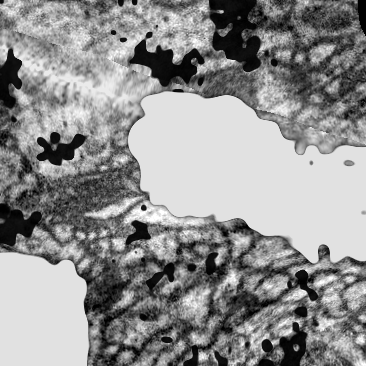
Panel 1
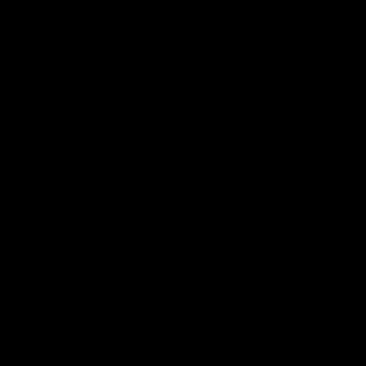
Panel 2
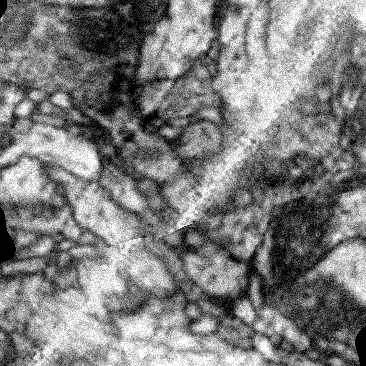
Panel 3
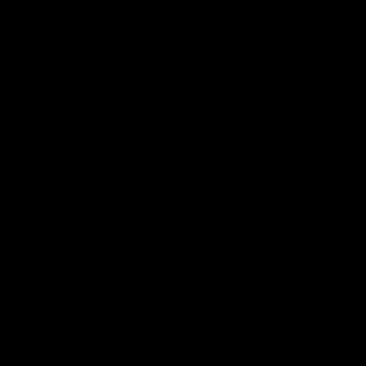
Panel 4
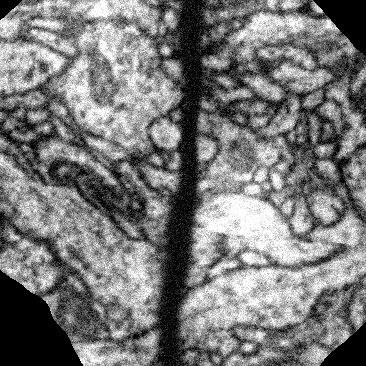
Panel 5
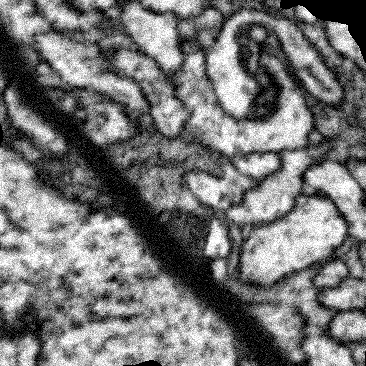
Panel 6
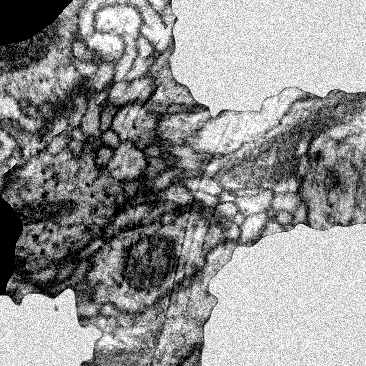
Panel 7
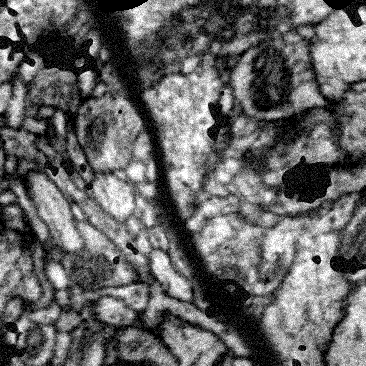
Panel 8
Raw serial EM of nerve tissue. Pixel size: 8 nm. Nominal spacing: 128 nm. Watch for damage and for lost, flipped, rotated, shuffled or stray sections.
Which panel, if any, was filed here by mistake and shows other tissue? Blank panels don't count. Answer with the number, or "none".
6

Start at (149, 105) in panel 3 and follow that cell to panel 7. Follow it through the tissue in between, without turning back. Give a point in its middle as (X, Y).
(117, 275)

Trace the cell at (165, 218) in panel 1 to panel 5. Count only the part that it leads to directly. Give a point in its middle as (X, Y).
(253, 227)

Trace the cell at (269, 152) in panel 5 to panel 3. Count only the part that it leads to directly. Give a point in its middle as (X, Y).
(222, 279)

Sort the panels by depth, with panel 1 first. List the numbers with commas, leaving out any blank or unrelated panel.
1, 7, 5, 8, 3

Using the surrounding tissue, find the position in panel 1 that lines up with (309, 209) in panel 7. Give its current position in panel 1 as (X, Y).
(122, 140)

